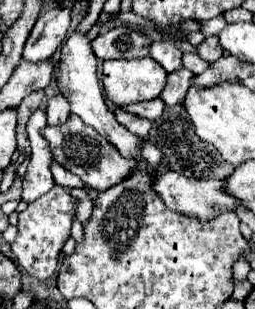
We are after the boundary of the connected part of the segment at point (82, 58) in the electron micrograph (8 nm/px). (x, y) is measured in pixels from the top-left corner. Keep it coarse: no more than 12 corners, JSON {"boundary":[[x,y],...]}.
{"boundary":[[85,34],[65,40],[55,64],[71,112],[123,158],[143,160],[143,138],[107,108]]}

